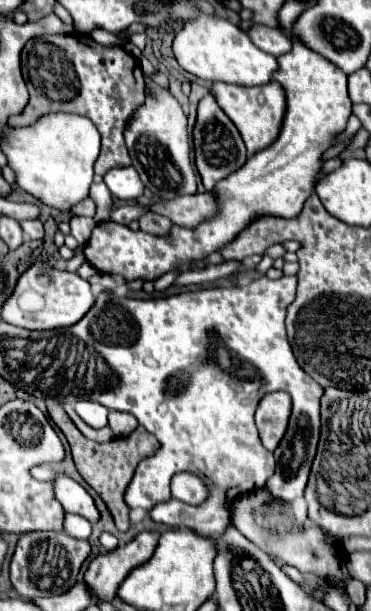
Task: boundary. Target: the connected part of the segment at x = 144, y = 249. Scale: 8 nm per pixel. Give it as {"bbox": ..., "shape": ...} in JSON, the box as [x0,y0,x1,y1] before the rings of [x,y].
{"bbox":[85,36,351,280],"shape":[[[293,36],[291,40],[291,50],[277,58],[279,68],[273,74],[287,94],[287,112],[281,134],[277,142],[257,152],[239,170],[215,186],[221,202],[219,214],[195,230],[173,226],[171,238],[151,236],[141,230],[133,232],[129,226],[113,220],[101,222],[93,228],[91,244],[87,242],[85,246],[87,262],[95,270],[121,274],[127,280],[155,280],[179,266],[187,270],[191,260],[205,260],[207,254],[223,248],[257,216],[269,214],[293,218],[301,212],[305,198],[315,190],[321,154],[331,146],[333,138],[345,130],[347,118],[351,116],[351,100],[347,96],[347,74],[315,50],[307,48],[299,38]]]}

